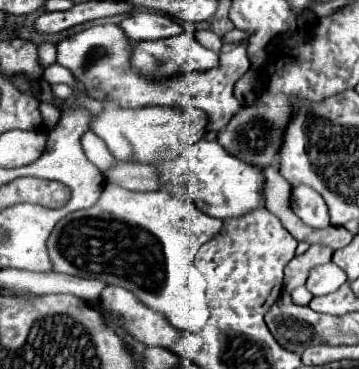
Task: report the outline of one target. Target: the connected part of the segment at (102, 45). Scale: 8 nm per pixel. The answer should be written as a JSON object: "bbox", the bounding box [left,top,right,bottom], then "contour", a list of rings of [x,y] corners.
{"bbox":[57,24,249,132],"contour":[[[97,24],[97,26],[91,26],[87,30],[81,30],[81,32],[69,36],[69,38],[61,40],[57,44],[57,64],[69,68],[73,72],[75,80],[87,92],[91,92],[91,96],[95,96],[95,100],[113,102],[113,104],[123,106],[123,108],[143,108],[143,106],[175,106],[175,108],[181,108],[181,110],[199,108],[199,110],[205,110],[211,118],[207,124],[207,130],[215,132],[223,130],[223,126],[239,112],[241,104],[233,96],[233,86],[249,70],[249,60],[247,60],[247,54],[245,54],[245,46],[237,46],[235,50],[231,50],[227,54],[219,54],[219,66],[215,66],[211,70],[203,70],[203,72],[193,70],[193,72],[185,72],[181,76],[165,78],[163,82],[161,80],[151,80],[149,82],[145,76],[141,76],[131,66],[131,42],[117,24]]]}

